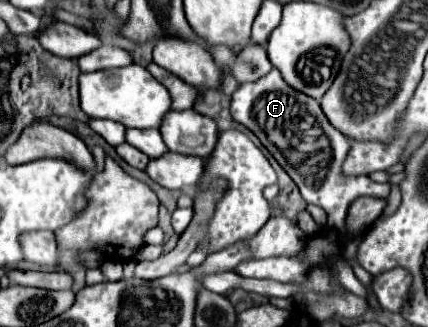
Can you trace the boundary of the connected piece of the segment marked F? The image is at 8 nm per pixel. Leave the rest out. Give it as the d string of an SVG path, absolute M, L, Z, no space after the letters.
M272 68L266 76L262 76L260 80L256 82L248 82L248 84L242 84L234 96L232 96L232 106L230 106L230 112L232 112L232 118L240 124L244 124L250 132L254 132L258 136L258 140L264 144L264 148L276 158L276 162L288 172L288 176L296 182L296 186L300 188L300 194L306 202L310 204L316 204L320 206L326 216L328 216L328 222L326 222L326 232L332 234L332 238L336 240L342 240L344 234L346 234L346 214L348 214L348 208L350 204L360 198L360 196L374 196L374 198L380 198L380 200L386 200L388 194L390 194L390 184L378 184L378 182L372 182L368 176L344 176L340 166L350 150L350 142L344 134L340 134L328 120L326 116L322 114L322 108L318 104L318 100L302 94L302 92L296 92L294 88L290 88L280 72L276 68Z

